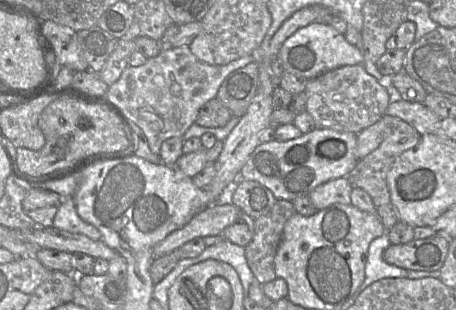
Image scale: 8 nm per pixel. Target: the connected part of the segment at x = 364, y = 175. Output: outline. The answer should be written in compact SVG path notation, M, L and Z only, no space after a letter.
M397 119L391 133L381 142L381 144L363 159L359 160L355 168L349 173L348 180L353 187L364 190L371 198L376 208L377 217L385 227L386 231L393 228L399 218L394 206L391 204L391 196L388 190L388 173L396 159L404 152L415 147L420 141L421 135L407 122Z

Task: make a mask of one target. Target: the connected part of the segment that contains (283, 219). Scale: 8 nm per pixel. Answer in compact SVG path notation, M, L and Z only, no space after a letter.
M277 199L271 211L255 220L254 236L245 247L248 265L263 285L277 278L275 256L286 222L297 213L290 201Z

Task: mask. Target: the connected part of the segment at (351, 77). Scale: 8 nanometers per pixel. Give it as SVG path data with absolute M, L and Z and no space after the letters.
M362 65L342 66L309 79L306 85L306 111L314 118L318 128L359 134L382 120L391 103L386 79L379 81L368 74Z

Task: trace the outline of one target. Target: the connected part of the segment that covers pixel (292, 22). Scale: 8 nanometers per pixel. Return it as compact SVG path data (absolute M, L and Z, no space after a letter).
M320 5L307 6L296 11L282 23L280 28L273 35L268 45L267 55L278 54L282 43L290 35L312 22L331 26L332 16L334 15L336 15L335 12Z

